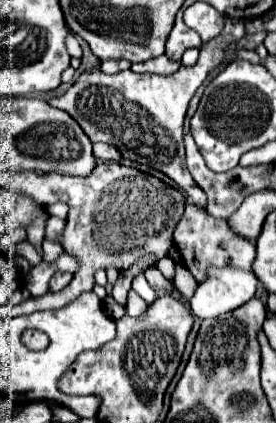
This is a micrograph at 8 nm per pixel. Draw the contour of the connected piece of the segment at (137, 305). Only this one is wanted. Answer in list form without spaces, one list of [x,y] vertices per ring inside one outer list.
[[[130,291],[128,293],[128,305],[126,305],[126,313],[130,317],[140,317],[144,311],[148,309],[148,303],[136,293],[136,291]]]

